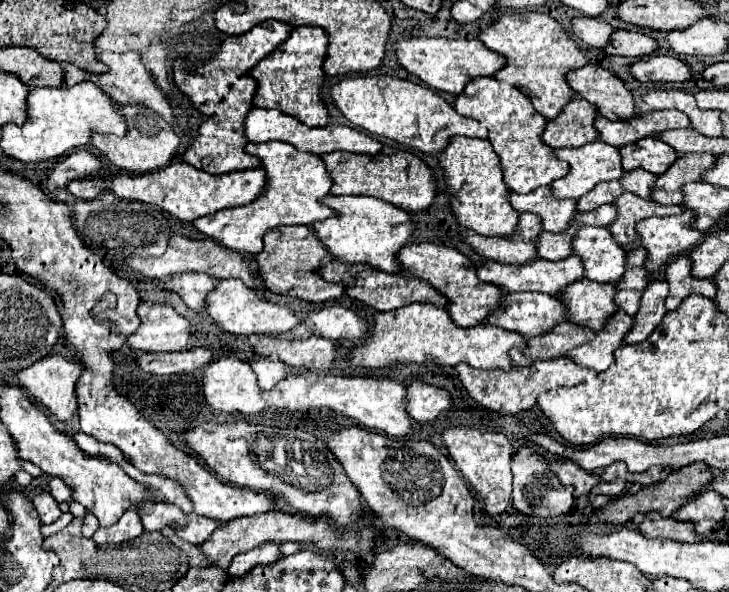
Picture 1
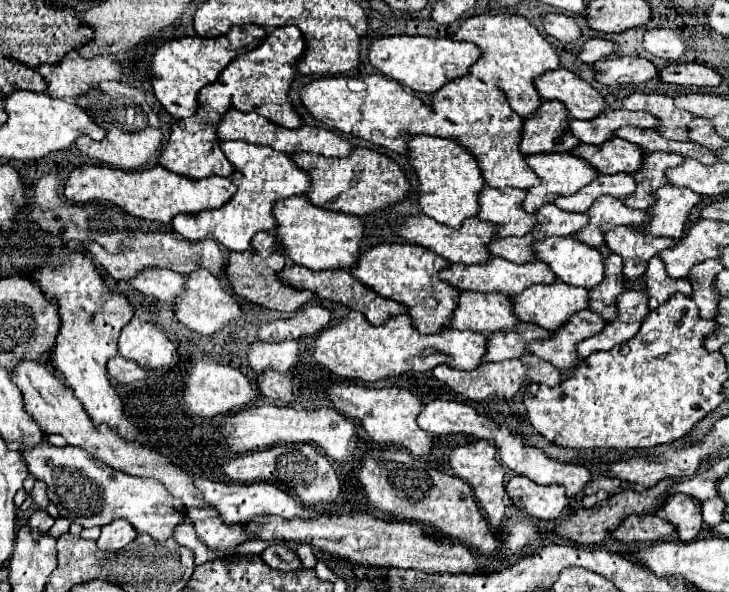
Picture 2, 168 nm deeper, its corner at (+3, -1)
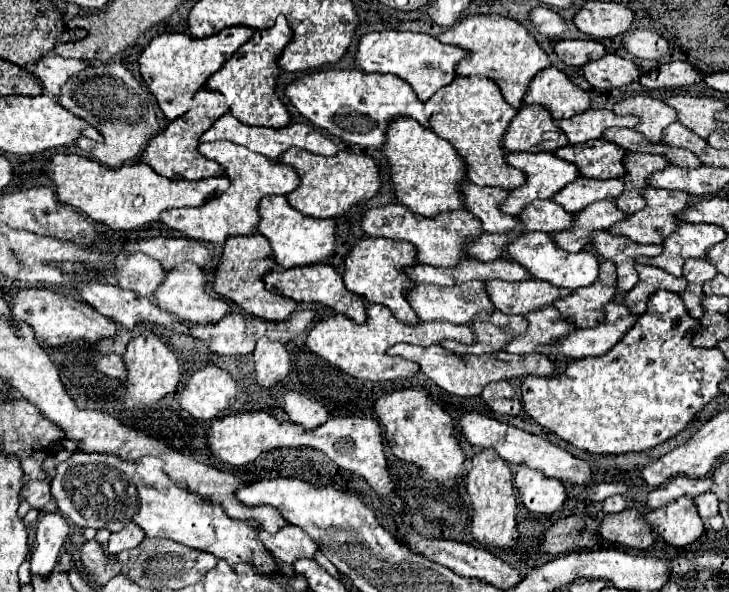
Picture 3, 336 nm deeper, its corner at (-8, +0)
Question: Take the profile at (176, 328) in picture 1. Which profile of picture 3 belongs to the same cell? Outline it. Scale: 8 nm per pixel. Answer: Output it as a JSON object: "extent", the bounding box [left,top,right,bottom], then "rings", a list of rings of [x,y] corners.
{"extent":[123,330,181,410],"rings":[[[145,330],[145,332],[137,334],[135,338],[131,338],[131,342],[127,344],[127,350],[123,354],[123,360],[125,360],[127,370],[129,370],[127,380],[125,380],[125,386],[127,386],[125,410],[135,410],[135,408],[147,406],[151,402],[157,402],[165,394],[169,394],[177,388],[177,382],[181,376],[177,354],[155,332]]]}

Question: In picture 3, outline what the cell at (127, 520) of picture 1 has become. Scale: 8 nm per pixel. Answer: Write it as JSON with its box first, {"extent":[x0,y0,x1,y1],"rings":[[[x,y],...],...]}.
{"extent":[107,524,145,554],"rings":[[[127,524],[123,530],[111,534],[111,538],[107,542],[107,550],[111,554],[119,554],[123,550],[139,546],[143,538],[145,538],[145,532],[137,524]]]}

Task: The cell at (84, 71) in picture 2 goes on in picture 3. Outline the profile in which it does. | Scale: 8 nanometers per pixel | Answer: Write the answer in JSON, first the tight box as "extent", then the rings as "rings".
{"extent":[31,52,89,96],"rings":[[[49,52],[47,56],[43,56],[41,60],[37,60],[31,66],[31,72],[39,78],[39,82],[43,84],[45,92],[51,96],[59,96],[61,86],[75,74],[87,70],[89,62],[85,60],[71,60],[71,58],[61,58],[55,52]]]}

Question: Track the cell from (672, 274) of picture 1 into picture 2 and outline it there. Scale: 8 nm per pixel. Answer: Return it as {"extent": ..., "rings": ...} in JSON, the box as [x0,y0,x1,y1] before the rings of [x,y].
{"extent":[644,257,692,309],"rings":[[[652,257],[648,261],[648,269],[644,273],[644,281],[646,281],[646,295],[648,295],[648,309],[656,309],[658,305],[662,305],[672,293],[684,293],[690,295],[692,293],[692,285],[686,279],[672,279],[666,275],[664,263],[660,261],[660,257]]]}

